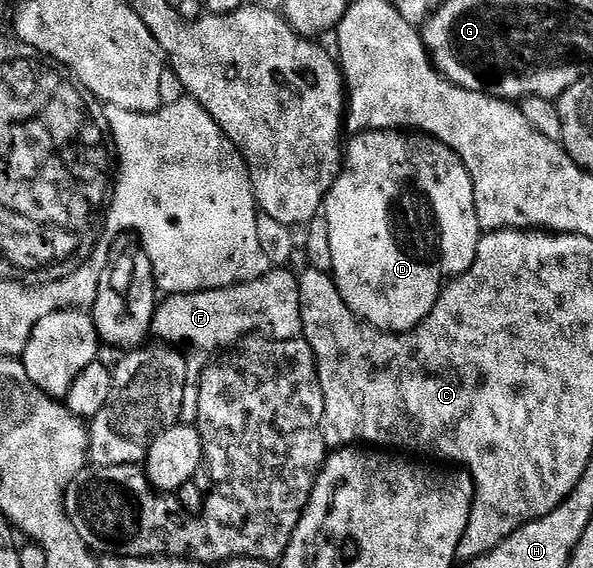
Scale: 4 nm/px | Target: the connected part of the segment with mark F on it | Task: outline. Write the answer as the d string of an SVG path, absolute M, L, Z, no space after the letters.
M272 268L265 278L256 278L253 282L241 280L220 290L165 297L165 302L155 307L151 333L157 334L161 343L176 348L193 346L196 350L216 351L245 336L267 336L278 340L296 338L302 330L300 283L297 275L290 271L288 268Z

